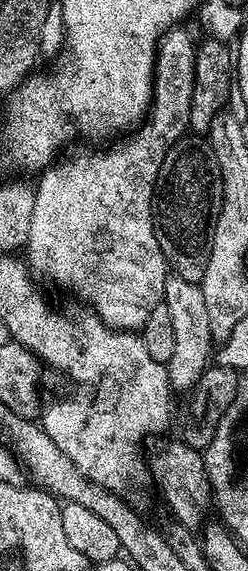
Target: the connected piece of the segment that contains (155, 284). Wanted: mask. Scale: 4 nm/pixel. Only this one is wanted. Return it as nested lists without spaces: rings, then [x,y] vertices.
[[[174,27],[163,36],[157,47],[157,63],[155,66],[155,84],[153,87],[153,104],[149,107],[149,112],[145,114],[145,120],[140,126],[134,128],[132,132],[124,138],[122,145],[117,145],[114,149],[109,149],[106,153],[73,153],[70,157],[62,156],[53,162],[48,169],[40,174],[41,177],[35,181],[35,192],[33,195],[33,211],[31,213],[31,231],[24,247],[24,252],[29,253],[27,264],[34,274],[42,273],[45,277],[50,277],[57,285],[62,285],[65,289],[70,289],[77,297],[82,297],[88,308],[96,313],[99,320],[104,325],[109,325],[113,329],[123,329],[126,331],[140,331],[147,323],[147,315],[157,305],[162,304],[165,296],[165,279],[167,276],[167,266],[165,256],[159,247],[159,239],[155,239],[153,230],[153,185],[159,175],[159,167],[163,167],[163,159],[167,151],[174,143],[180,141],[186,136],[189,129],[189,116],[191,115],[191,91],[195,85],[195,55],[197,54],[197,45],[193,37],[185,27]]]

